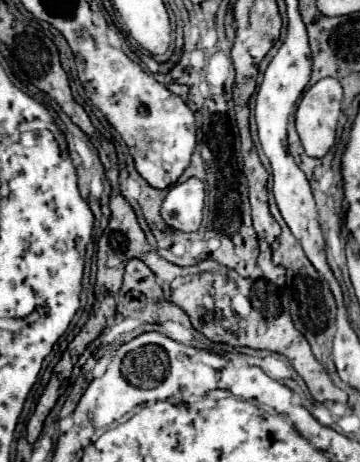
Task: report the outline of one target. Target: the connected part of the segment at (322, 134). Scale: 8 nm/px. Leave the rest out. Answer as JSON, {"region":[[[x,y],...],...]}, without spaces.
{"region":[[[330,77],[320,79],[304,93],[296,109],[296,129],[310,157],[324,157],[328,149],[332,147],[334,137],[336,137],[336,121],[340,117],[340,105],[342,105],[342,87],[336,79],[330,79]]]}

